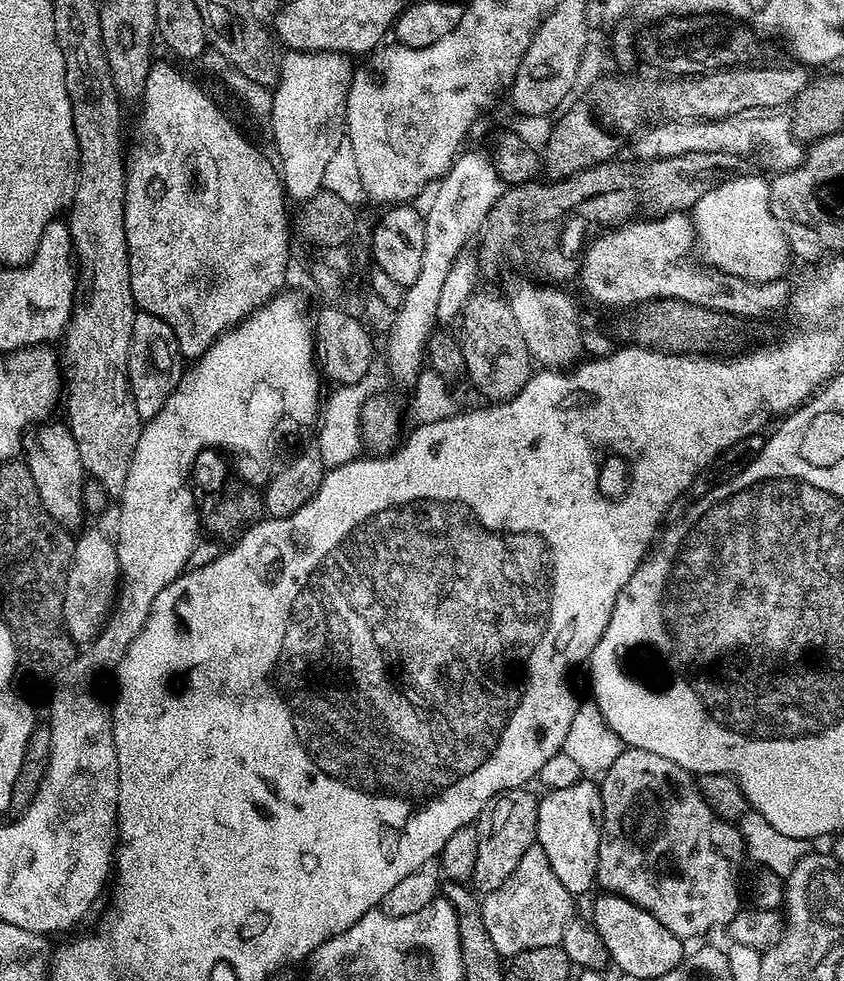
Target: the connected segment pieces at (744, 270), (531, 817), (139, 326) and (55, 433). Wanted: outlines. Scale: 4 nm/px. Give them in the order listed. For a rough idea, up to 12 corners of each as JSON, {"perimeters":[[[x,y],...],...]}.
{"perimeters":[[[762,176],[721,179],[690,215],[699,255],[767,281],[790,261]],[[523,787],[480,812],[474,877],[514,874],[536,843],[540,802]],[[137,311],[128,377],[141,421],[180,385],[178,338]],[[44,422],[26,463],[46,514],[76,530],[86,520],[86,473],[67,423]]]}

